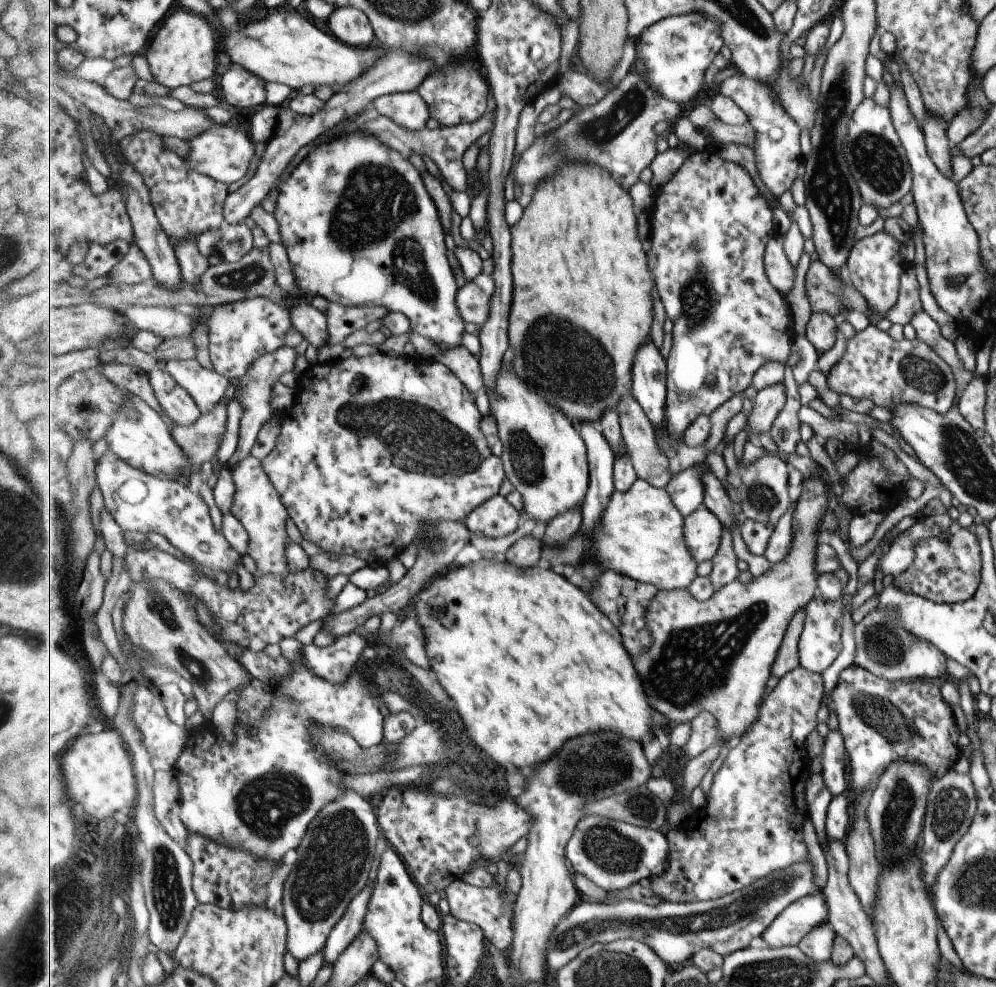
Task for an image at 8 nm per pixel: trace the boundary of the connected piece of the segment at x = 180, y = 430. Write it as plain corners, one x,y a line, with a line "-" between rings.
230,400
218,404
210,413
203,413
202,417
191,426
175,425
172,428
175,440
179,446
194,460
194,468
185,476
199,472
203,462
211,460
218,450
228,425
228,404

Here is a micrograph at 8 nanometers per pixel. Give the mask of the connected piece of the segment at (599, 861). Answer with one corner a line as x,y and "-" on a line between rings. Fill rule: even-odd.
592,816
578,822
566,856
573,872
588,876
606,891
629,889
658,878
670,868
670,840
665,831
638,827
617,819

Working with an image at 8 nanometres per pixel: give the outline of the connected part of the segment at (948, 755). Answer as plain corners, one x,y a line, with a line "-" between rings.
851,664
840,671
830,695
824,699
824,705
836,716
836,730
842,736
849,762
849,789
855,796
867,790
870,782
877,780
884,768
895,759
925,765
933,780
951,769
960,757
962,749
957,746
958,728
955,726
951,709
941,696
940,689
925,679
889,682
863,667

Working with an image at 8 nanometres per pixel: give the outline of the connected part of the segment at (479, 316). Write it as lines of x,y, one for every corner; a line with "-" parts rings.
481,273
464,287
458,288
459,314
465,322
483,326
490,315
491,297
496,289
493,275

